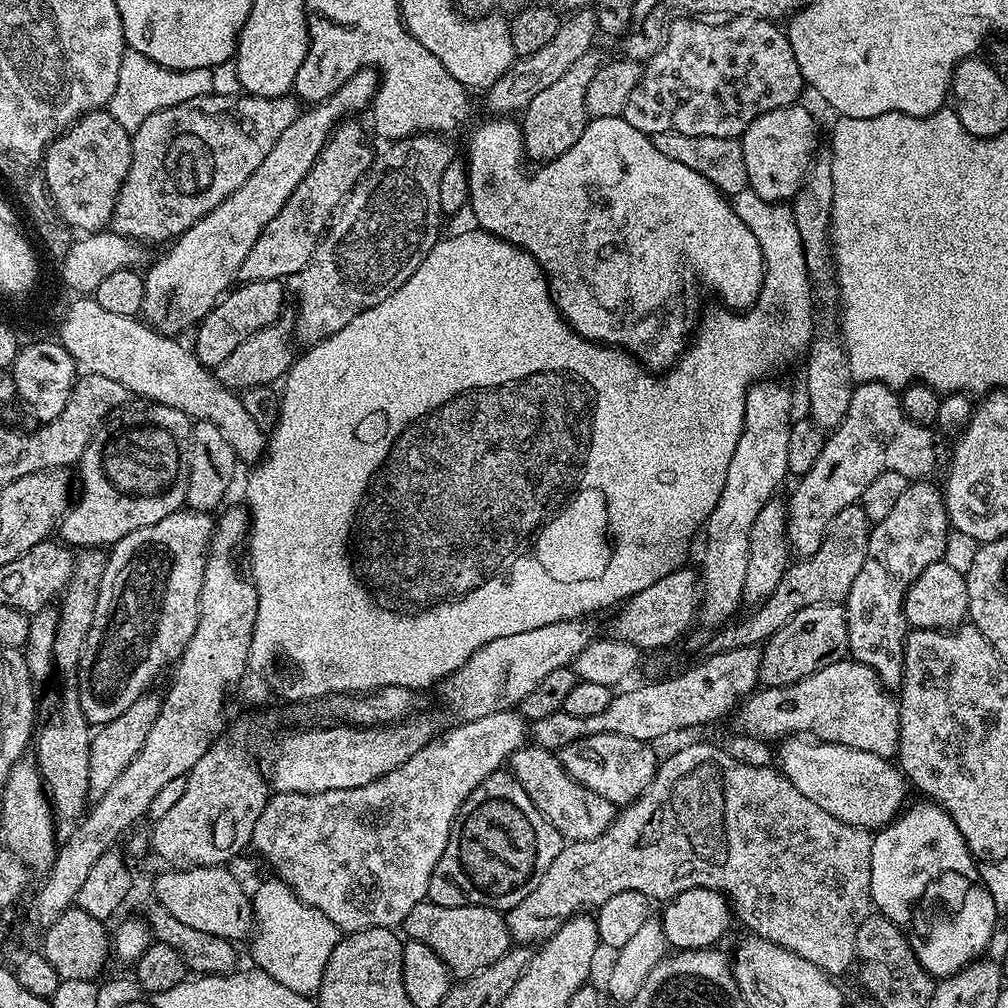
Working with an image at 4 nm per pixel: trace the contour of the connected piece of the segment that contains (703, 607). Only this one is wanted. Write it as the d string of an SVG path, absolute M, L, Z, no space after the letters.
M761 378L748 389L746 394L746 402L744 403L744 425L742 426L742 434L738 438L738 446L734 446L734 458L730 458L730 470L726 470L726 482L722 486L722 494L718 498L718 506L714 506L714 510L708 516L706 525L706 533L708 537L704 540L704 561L698 567L698 579L702 589L700 597L700 610L698 613L701 621L712 624L711 626L724 626L733 619L732 614L742 608L744 604L744 586L746 584L746 558L750 554L750 526L754 526L754 518L758 518L758 514L762 510L762 506L766 506L766 502L770 502L777 495L776 487L783 482L784 476L789 475L788 463L786 462L786 445L790 442L790 430L794 423L794 415L792 416L792 396L788 393L788 388L778 381L772 380L776 378Z

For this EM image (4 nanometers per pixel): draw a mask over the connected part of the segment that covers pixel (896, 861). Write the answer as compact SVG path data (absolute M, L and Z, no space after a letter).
M933 802L920 803L924 804L909 803L896 819L890 821L886 827L879 829L879 831L873 835L872 849L870 850L870 894L872 895L872 903L875 911L879 913L879 915L887 918L891 924L897 924L898 927L904 929L910 946L914 950L914 954L923 968L925 968L932 977L943 978L953 976L956 972L962 971L963 968L971 964L973 960L981 959L981 957L987 953L984 951L987 950L988 943L991 942L992 935L996 932L996 915L998 915L998 909L994 898L990 898L990 890L986 890L986 886L982 882L978 861L966 846L966 842L958 830L954 818L946 809L940 807L938 804Z

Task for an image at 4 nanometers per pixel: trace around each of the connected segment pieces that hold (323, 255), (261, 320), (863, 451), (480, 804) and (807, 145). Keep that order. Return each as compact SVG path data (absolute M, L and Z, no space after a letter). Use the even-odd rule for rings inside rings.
M421 134L389 143L385 147L388 149L373 159L367 174L345 196L334 219L320 237L310 262L290 280L290 288L292 284L300 299L294 315L294 336L299 343L301 340L304 346L311 346L330 338L342 330L346 322L354 322L362 310L370 310L370 306L378 306L378 302L390 298L390 294L401 288L406 278L422 266L426 254L430 254L442 236L438 186L442 182L442 170L446 170L454 159L451 146L444 140L447 139L436 134Z
M263 280L262 282L244 282L233 287L231 291L220 297L216 304L200 321L196 332L194 351L205 368L215 370L250 334L258 334L275 320L281 319L284 308L285 285L278 280Z
M878 382L857 383L852 389L850 410L846 410L846 418L842 418L839 426L831 429L822 446L822 454L818 454L818 462L814 462L808 473L795 481L796 489L792 497L787 497L789 549L797 557L811 558L818 546L822 546L828 521L834 514L838 514L838 510L857 503L866 486L870 486L878 474L897 472L907 476L909 481L931 477L931 472L936 468L936 440L932 432L929 425L914 422L904 413L900 396L893 389Z
M504 770L490 774L490 778L482 781L468 795L466 802L462 802L458 814L452 819L450 838L430 878L427 899L439 901L441 899L440 880L449 880L464 895L461 896L463 903L477 904L497 910L507 910L518 906L518 902L522 902L522 898L526 898L526 894L530 894L534 886L538 886L538 882L542 882L542 874L546 874L550 862L558 858L565 843L560 831L541 814L538 806L534 806L534 802L530 802L530 794L522 790L515 776Z
M797 102L790 106L782 106L778 110L766 110L766 114L758 114L750 126L746 126L743 136L739 137L742 146L742 158L746 158L746 174L750 191L758 194L771 204L783 204L791 201L793 196L802 188L809 168L813 164L816 150L816 120L808 108L803 108L803 103Z

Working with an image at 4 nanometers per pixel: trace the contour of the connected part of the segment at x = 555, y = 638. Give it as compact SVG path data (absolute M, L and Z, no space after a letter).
M584 618L559 620L534 630L522 630L506 638L494 638L479 648L457 672L445 678L438 691L453 716L453 721L463 722L486 718L486 714L515 709L553 670L567 668L582 650L586 650L594 632Z

